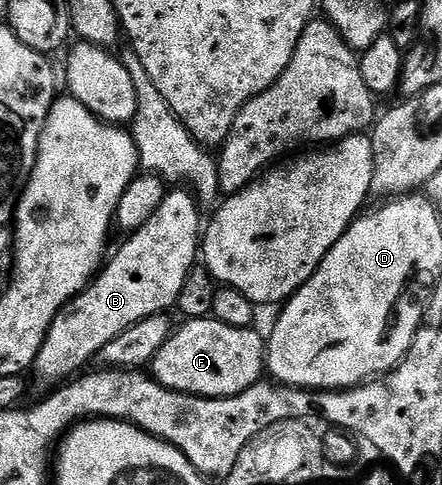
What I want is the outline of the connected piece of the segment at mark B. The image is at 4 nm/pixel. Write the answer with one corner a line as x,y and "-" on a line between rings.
190,189
175,190
164,193
159,207
153,216
139,230
130,235
131,238
100,269
97,277
83,293
72,298
53,320
47,330
45,340
37,352
33,363
35,382
39,386
55,388
66,383
76,372
82,371
83,364
93,355
98,355
109,340
116,338
125,328
137,324
154,314
170,311
176,305
182,286
191,274
201,250
201,222
199,226
200,203

